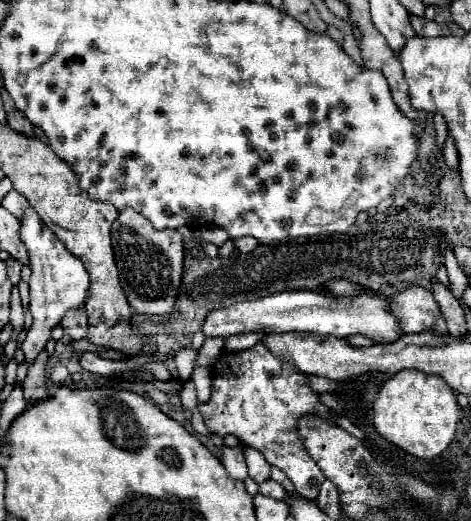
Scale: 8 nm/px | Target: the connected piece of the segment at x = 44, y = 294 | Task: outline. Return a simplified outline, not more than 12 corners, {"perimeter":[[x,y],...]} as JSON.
{"perimeter":[[33,209],[21,239],[33,275],[33,361],[71,309],[85,307],[89,273]]}

